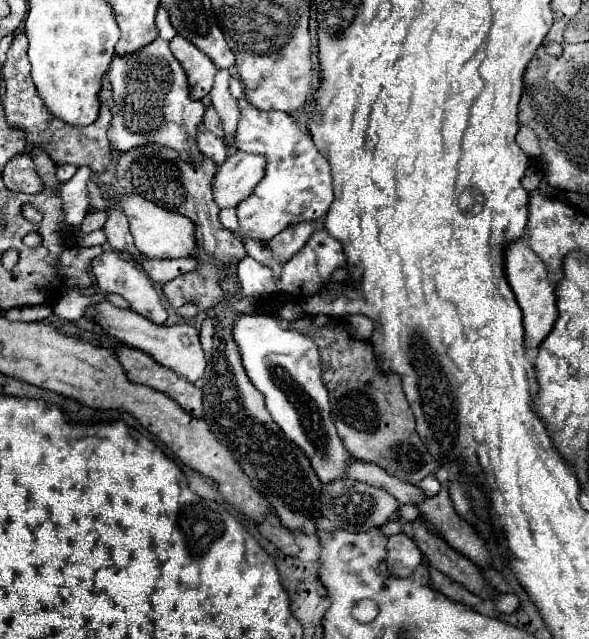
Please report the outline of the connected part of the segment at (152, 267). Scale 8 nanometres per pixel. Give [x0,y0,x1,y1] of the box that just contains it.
[136,258,198,284]

